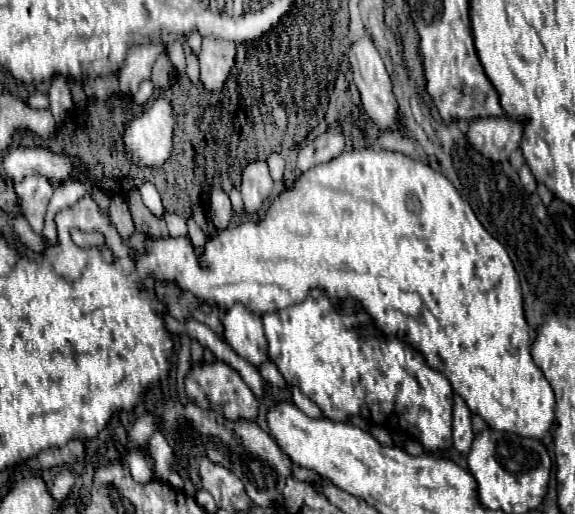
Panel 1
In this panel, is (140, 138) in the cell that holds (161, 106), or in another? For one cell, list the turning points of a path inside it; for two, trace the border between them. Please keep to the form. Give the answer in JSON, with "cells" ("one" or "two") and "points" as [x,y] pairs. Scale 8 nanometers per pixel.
{"cells":"one","points":[[153,126]]}

